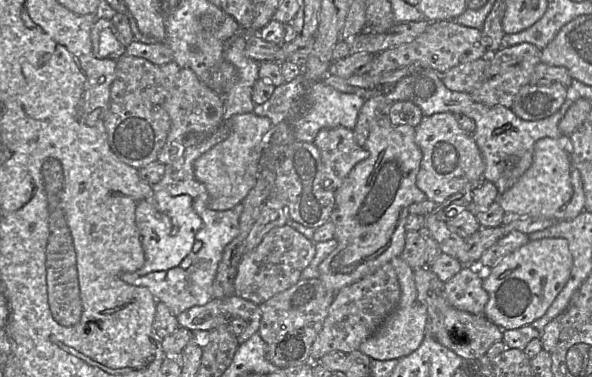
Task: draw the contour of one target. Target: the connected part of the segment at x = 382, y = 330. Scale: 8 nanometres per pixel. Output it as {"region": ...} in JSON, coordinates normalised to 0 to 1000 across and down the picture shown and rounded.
{"region":[[[677,679],[659,692],[664,706],[677,767],[677,788],[671,817],[654,841],[644,867],[606,920],[608,931],[635,955],[674,955],[708,923],[720,889],[723,846],[721,812],[706,790],[699,743],[699,716]]]}

